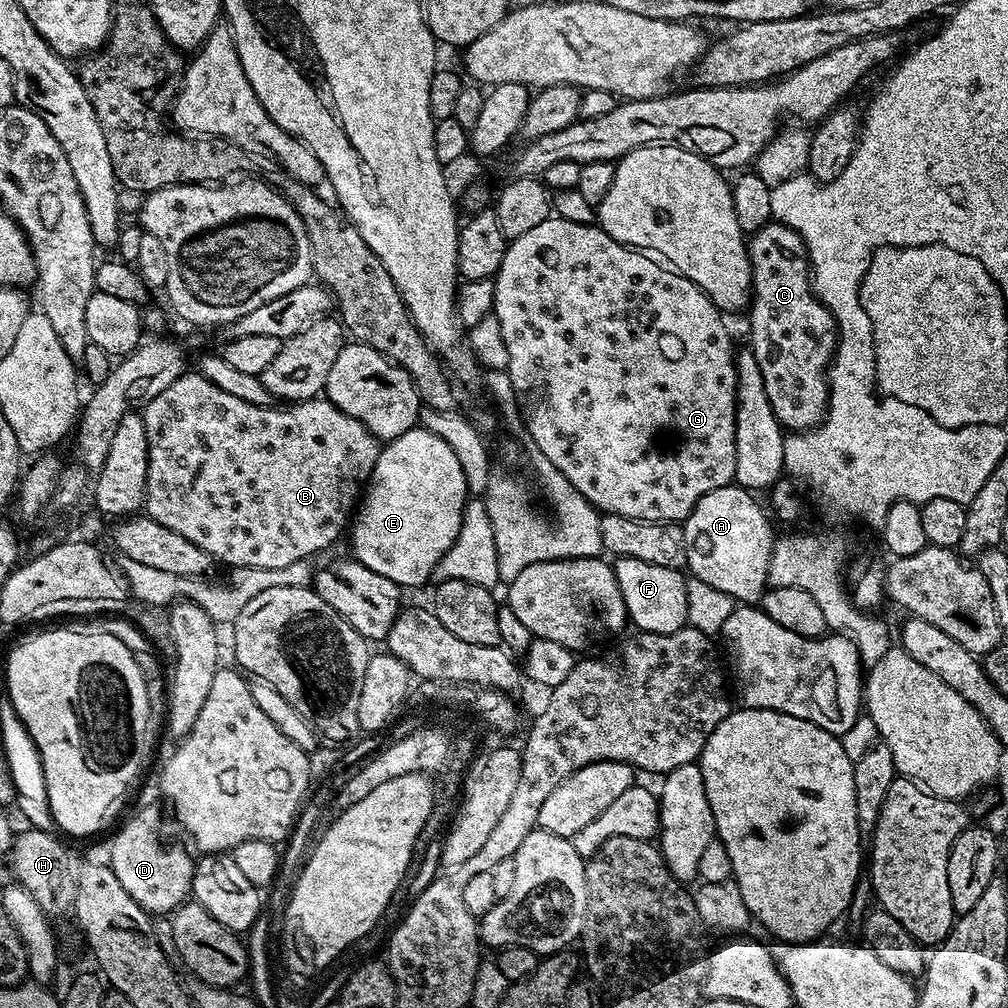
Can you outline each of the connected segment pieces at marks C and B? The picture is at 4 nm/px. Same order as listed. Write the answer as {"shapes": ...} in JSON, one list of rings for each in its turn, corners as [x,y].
{"shapes":[[[[770,222],[762,230],[751,233],[747,246],[750,270],[752,271],[752,303],[747,309],[746,317],[748,316],[748,332],[752,335],[750,347],[754,358],[758,358],[758,367],[762,369],[762,382],[766,385],[766,398],[770,398],[770,406],[774,409],[774,414],[778,418],[781,428],[789,433],[815,430],[823,424],[824,416],[828,412],[828,369],[832,363],[832,356],[836,353],[838,339],[836,320],[832,316],[832,311],[817,298],[816,292],[812,288],[812,269],[808,267],[808,251],[802,238],[794,230],[790,230],[784,224]]],[[[188,370],[183,376],[170,382],[154,402],[143,408],[144,425],[146,426],[146,442],[148,443],[148,469],[146,470],[146,490],[144,491],[144,508],[146,514],[166,530],[174,530],[194,542],[198,550],[206,550],[213,561],[228,564],[229,569],[234,568],[265,568],[278,570],[290,566],[299,560],[312,558],[315,552],[328,548],[340,535],[345,535],[350,521],[354,516],[354,509],[365,491],[366,485],[374,466],[380,457],[381,441],[376,439],[374,433],[366,430],[358,418],[350,418],[350,414],[342,414],[338,406],[331,404],[327,398],[313,398],[293,403],[291,406],[254,406],[250,402],[242,402],[242,398],[234,398],[234,394],[226,394],[226,390],[218,390],[214,382],[200,375],[199,371]]]]}

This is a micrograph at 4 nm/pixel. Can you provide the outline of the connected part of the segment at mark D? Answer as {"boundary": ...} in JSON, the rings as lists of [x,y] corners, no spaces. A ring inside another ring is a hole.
{"boundary":[[[156,808],[142,809],[121,826],[120,833],[112,840],[112,849],[106,860],[114,874],[118,874],[118,882],[122,882],[126,894],[130,894],[130,898],[153,917],[167,917],[189,899],[194,856],[176,844],[167,848],[160,841],[160,812]]]}

